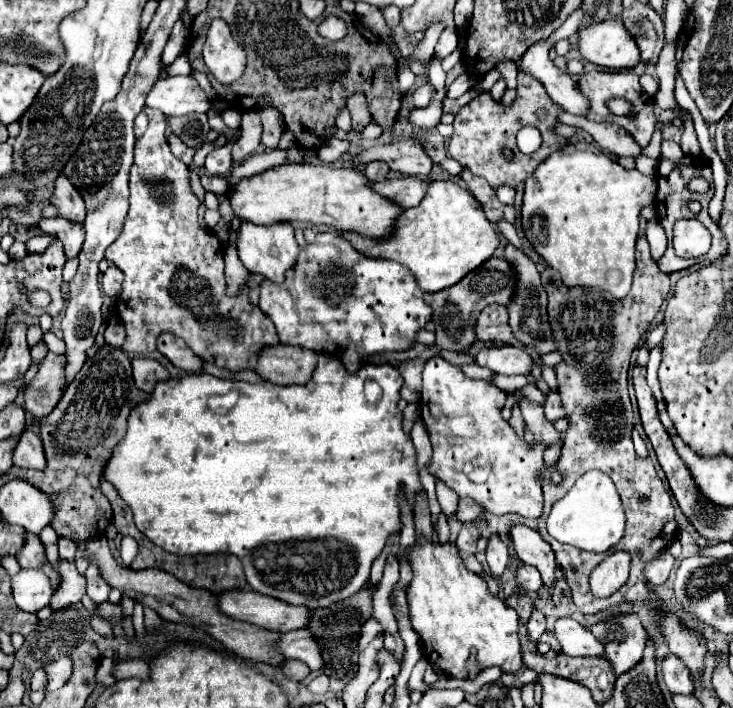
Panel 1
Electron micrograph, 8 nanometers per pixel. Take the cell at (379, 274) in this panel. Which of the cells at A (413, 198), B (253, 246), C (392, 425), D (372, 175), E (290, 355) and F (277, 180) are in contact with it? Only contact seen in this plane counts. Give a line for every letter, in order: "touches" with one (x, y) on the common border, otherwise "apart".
A: apart
B: touches (286, 273)
C: touches (341, 362)
D: apart
E: touches (301, 346)
F: touches (329, 228)

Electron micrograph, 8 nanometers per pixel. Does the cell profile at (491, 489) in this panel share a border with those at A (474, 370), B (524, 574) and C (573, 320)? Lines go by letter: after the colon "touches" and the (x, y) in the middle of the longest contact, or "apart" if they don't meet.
A: touches (471, 377)
B: apart
C: touches (542, 489)

